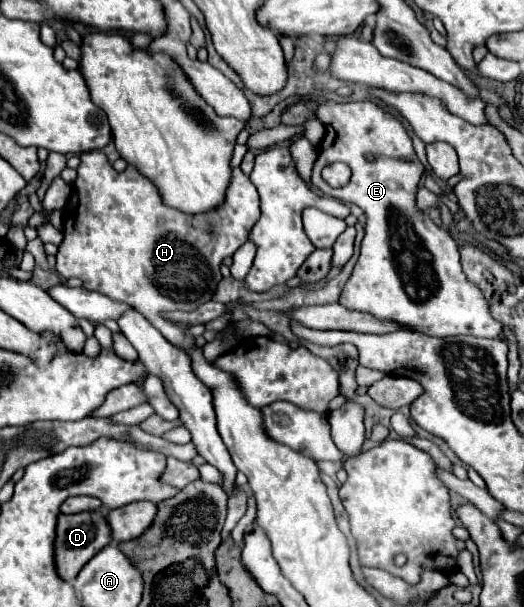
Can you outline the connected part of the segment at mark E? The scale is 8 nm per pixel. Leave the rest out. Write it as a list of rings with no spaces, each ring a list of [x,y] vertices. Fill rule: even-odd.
[[[357,101],[357,103],[321,103],[317,107],[317,119],[325,125],[325,137],[319,145],[319,157],[313,165],[313,185],[319,187],[325,195],[335,197],[345,203],[359,205],[367,215],[365,237],[361,243],[361,255],[349,281],[343,287],[339,303],[349,311],[365,311],[373,313],[373,317],[381,317],[381,321],[397,321],[403,329],[425,333],[433,337],[449,337],[449,335],[475,335],[475,337],[497,337],[503,329],[499,321],[489,313],[489,303],[485,301],[481,289],[469,281],[461,267],[461,255],[457,241],[451,237],[447,229],[437,227],[425,213],[415,207],[417,183],[423,173],[423,165],[417,161],[411,137],[405,125],[391,113],[383,111],[373,101]],[[341,161],[351,169],[351,179],[343,187],[331,187],[323,181],[323,167]],[[413,251],[413,259],[409,261],[403,253],[397,259],[397,253]]]

